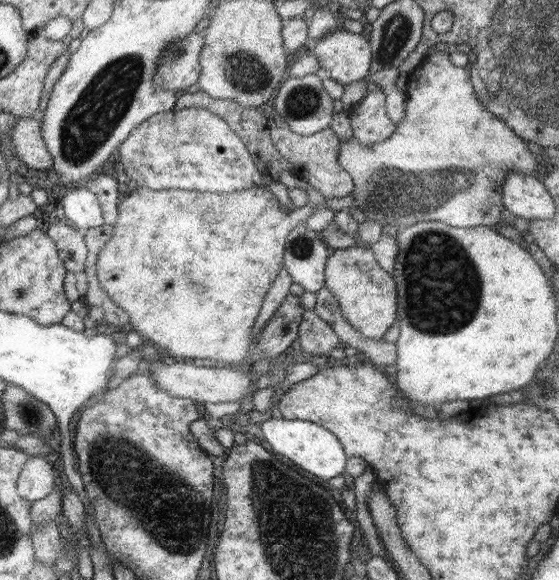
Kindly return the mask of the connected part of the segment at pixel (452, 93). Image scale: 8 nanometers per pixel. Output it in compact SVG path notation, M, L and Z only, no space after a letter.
M448 51L444 53L434 53L425 57L424 60L410 73L407 74L405 93L405 112L399 122L395 124L391 136L388 136L381 142L375 142L371 146L361 146L353 136L347 140L339 141L337 148L337 163L349 176L353 183L352 207L358 208L367 221L375 221L381 223L381 226L389 224L389 226L399 226L400 228L415 224L421 221L439 221L443 224L453 226L453 228L471 228L474 226L486 226L495 228L497 222L501 220L501 212L503 204L501 203L500 192L503 189L503 181L507 177L507 173L511 171L521 171L526 175L538 176L538 168L536 159L532 156L527 148L527 144L523 142L519 136L515 136L514 132L498 118L495 118L490 112L487 112L483 105L477 100L475 92L472 88L470 76L465 69L453 67L449 63Z

